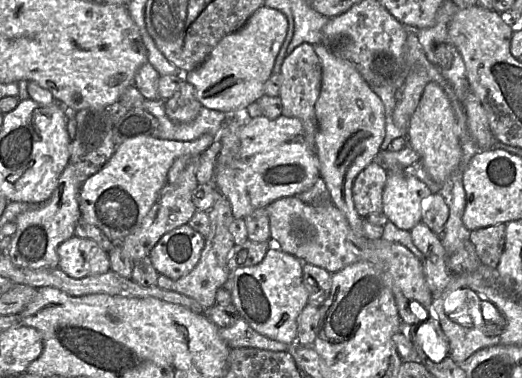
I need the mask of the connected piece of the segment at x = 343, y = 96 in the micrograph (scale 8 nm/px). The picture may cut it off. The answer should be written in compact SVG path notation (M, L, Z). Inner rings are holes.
M315 44L314 50L321 62L321 89L315 103L318 131L315 138L315 149L319 160L320 177L324 180L333 204L343 213L351 230L356 236L365 236L363 218L354 207L352 185L356 176L371 163L385 135L384 106L381 99L372 91L358 70L347 60L331 53L323 44Z

